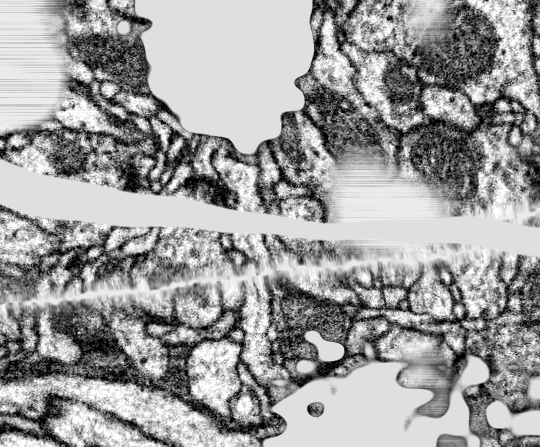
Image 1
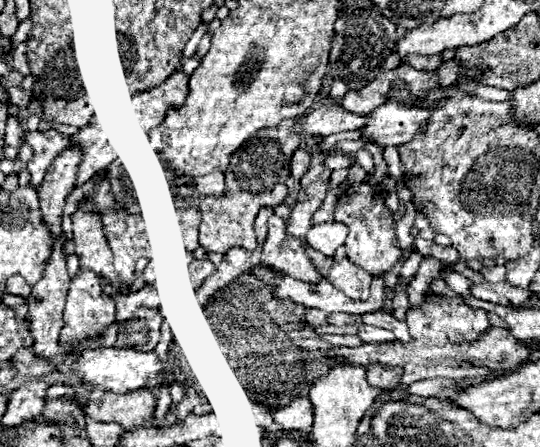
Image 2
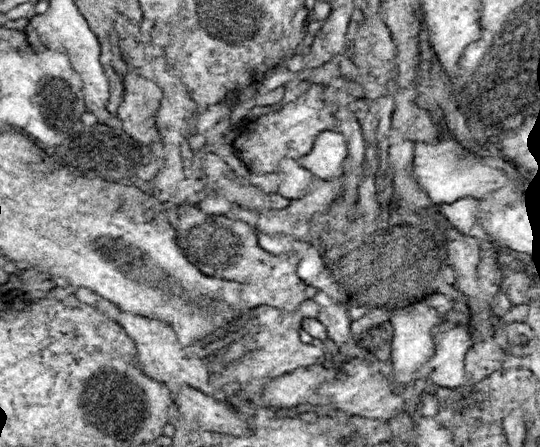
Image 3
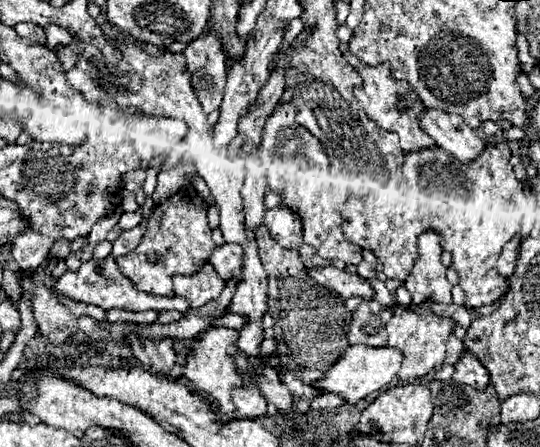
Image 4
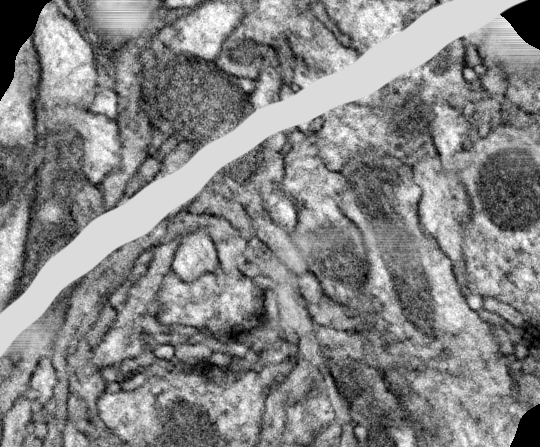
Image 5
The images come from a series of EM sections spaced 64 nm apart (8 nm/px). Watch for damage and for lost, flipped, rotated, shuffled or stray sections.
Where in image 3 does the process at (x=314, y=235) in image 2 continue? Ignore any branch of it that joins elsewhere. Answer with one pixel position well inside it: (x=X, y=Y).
(x=294, y=180)

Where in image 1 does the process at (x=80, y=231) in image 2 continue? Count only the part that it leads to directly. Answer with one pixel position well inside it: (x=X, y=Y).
(x=428, y=296)

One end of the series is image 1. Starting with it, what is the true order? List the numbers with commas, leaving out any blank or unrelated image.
1, 4, 5, 3, 2

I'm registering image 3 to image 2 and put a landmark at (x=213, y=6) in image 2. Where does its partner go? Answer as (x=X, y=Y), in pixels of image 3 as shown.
(x=56, y=291)

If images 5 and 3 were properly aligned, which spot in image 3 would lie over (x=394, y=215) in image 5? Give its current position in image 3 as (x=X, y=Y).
(x=186, y=309)

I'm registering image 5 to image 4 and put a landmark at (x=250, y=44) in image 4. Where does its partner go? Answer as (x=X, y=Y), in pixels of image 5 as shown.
(x=409, y=369)

